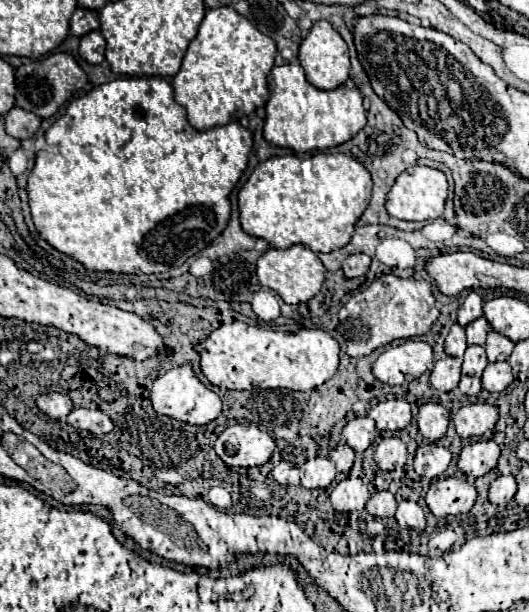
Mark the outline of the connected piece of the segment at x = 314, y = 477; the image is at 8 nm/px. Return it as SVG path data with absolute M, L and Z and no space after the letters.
M323 456L309 458L301 466L301 486L303 488L327 488L333 482L335 474L337 474L335 464L329 458L323 458Z

